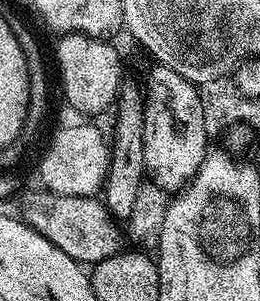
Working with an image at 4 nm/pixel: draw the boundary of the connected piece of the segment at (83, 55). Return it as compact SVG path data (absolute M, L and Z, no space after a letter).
M64 34L59 39L62 47L53 47L54 59L63 60L60 71L63 95L67 103L83 117L110 112L118 100L119 88L124 82L123 63L119 60L119 51L114 42L105 39L91 39L88 35Z

